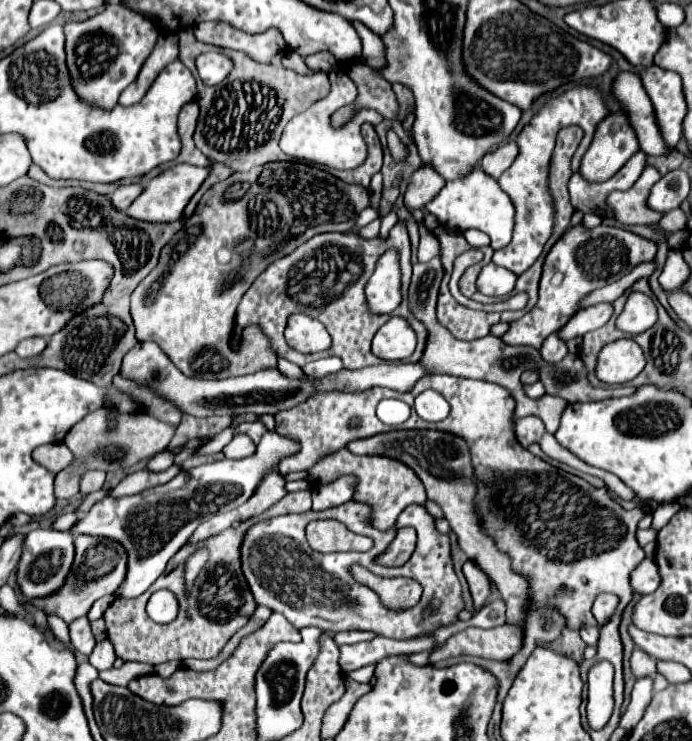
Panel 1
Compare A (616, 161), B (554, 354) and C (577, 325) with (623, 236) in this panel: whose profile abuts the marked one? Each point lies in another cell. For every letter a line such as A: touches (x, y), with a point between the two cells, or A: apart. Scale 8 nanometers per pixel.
A: apart
B: touches (546, 339)
C: touches (567, 322)

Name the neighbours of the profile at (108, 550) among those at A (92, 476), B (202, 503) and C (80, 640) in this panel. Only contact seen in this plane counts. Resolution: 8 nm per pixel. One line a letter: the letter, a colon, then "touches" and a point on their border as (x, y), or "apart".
A: apart
B: touches (122, 548)
C: touches (77, 618)

